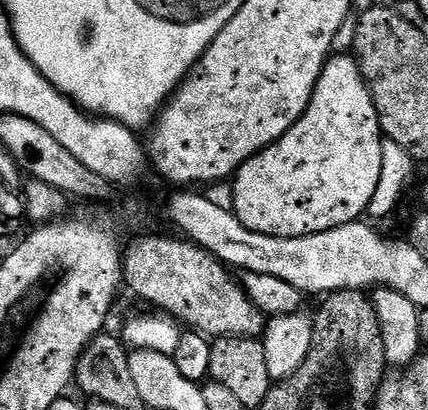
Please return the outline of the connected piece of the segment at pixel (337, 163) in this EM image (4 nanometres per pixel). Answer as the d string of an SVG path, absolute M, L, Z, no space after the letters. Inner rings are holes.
M330 56L307 111L274 145L238 167L231 181L231 208L243 227L272 237L306 237L356 221L368 210L379 183L382 140L361 68L352 56Z

